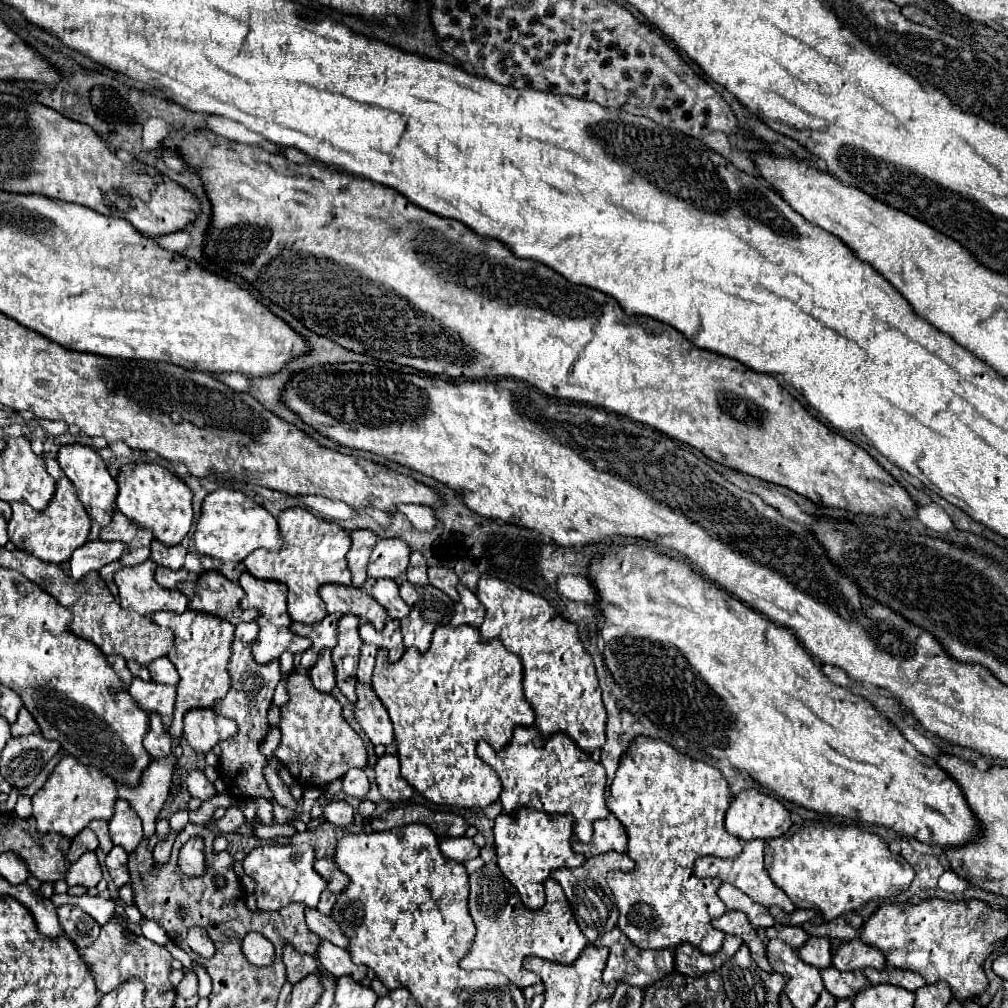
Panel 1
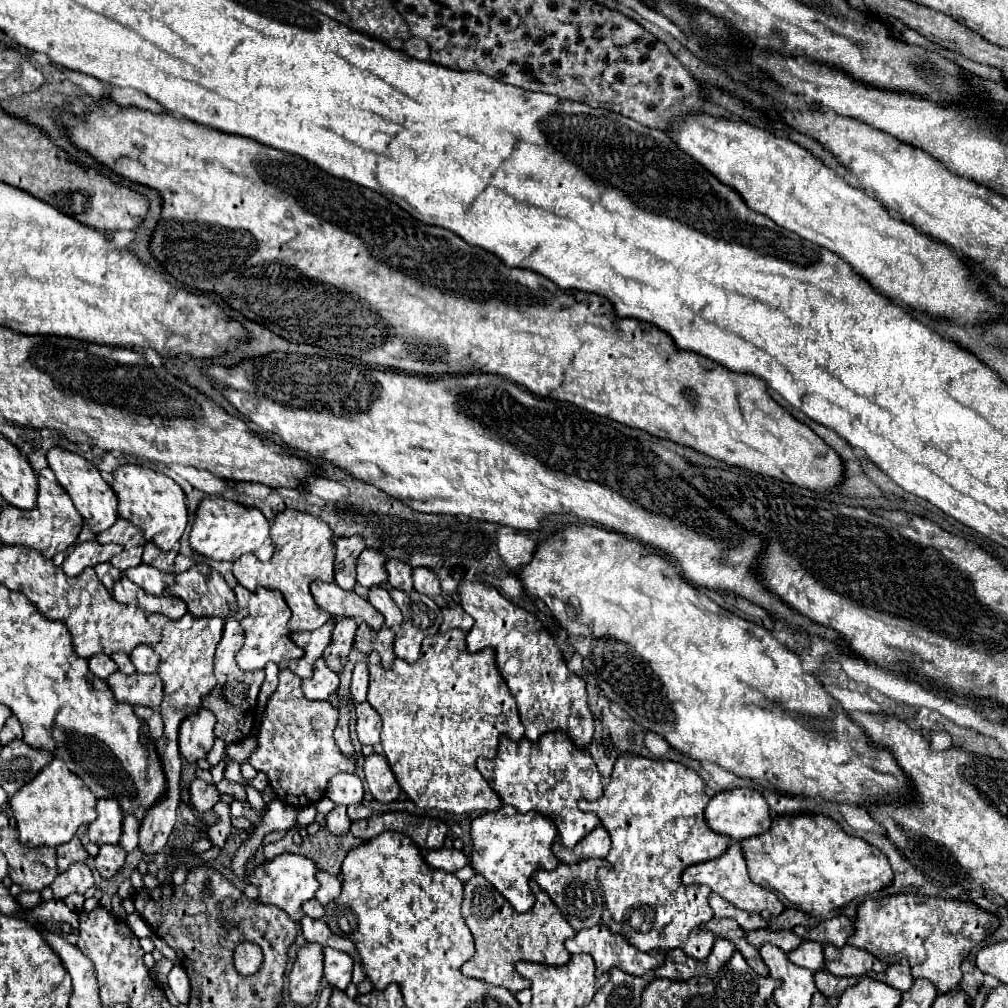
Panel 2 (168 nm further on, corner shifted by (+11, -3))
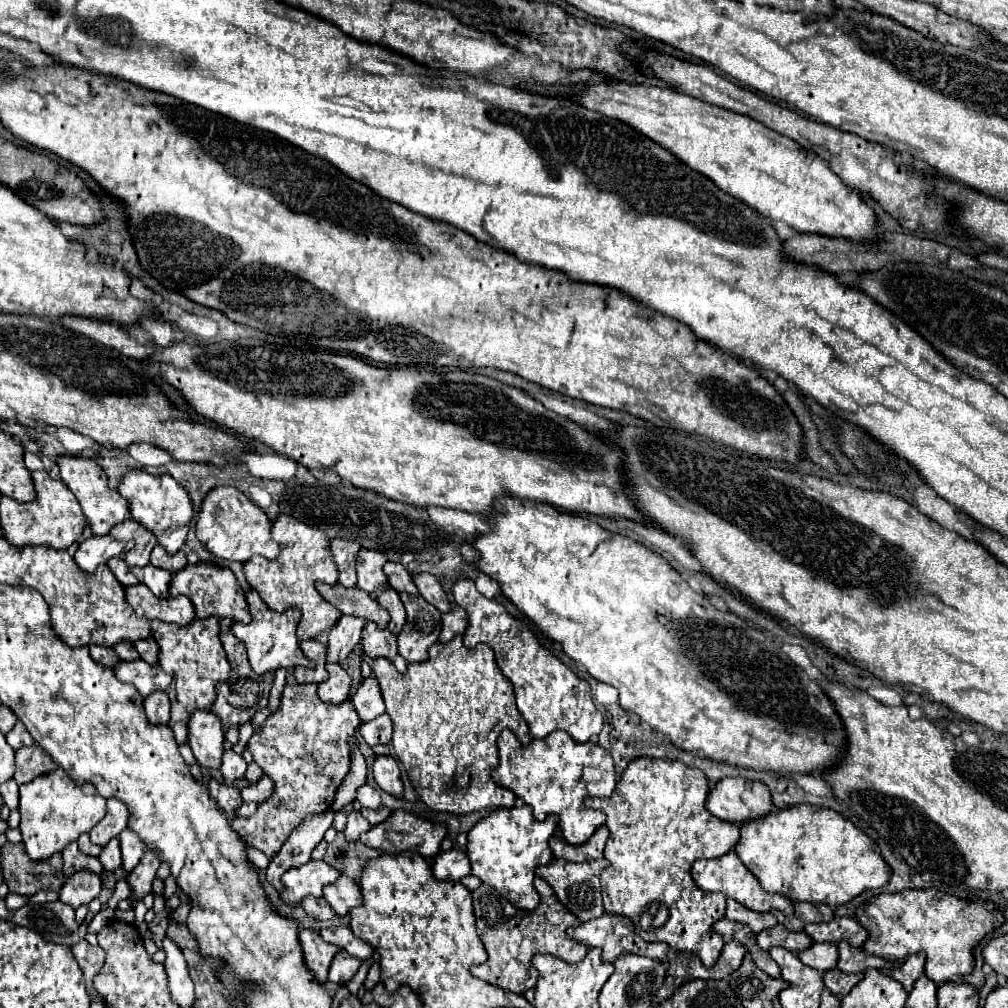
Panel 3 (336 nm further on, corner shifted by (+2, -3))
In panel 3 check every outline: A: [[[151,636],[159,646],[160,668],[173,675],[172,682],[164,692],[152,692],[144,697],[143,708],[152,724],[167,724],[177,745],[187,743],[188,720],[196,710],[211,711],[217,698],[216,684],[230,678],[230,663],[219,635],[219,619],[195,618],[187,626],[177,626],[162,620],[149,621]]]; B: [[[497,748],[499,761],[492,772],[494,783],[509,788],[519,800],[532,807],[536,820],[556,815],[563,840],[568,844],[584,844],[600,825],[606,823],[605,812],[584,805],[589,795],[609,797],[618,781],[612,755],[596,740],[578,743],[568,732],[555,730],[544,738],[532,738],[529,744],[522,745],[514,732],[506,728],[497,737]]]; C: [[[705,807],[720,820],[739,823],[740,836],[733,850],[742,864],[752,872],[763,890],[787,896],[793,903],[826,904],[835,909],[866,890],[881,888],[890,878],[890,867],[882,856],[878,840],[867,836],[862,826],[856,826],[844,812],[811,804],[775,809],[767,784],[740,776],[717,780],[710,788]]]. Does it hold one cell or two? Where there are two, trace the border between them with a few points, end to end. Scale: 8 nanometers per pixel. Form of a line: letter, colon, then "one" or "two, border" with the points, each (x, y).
A: two, border (165, 691), (170, 705), (167, 723)
B: one
C: two, border (774, 809), (759, 817), (746, 819), (739, 823)

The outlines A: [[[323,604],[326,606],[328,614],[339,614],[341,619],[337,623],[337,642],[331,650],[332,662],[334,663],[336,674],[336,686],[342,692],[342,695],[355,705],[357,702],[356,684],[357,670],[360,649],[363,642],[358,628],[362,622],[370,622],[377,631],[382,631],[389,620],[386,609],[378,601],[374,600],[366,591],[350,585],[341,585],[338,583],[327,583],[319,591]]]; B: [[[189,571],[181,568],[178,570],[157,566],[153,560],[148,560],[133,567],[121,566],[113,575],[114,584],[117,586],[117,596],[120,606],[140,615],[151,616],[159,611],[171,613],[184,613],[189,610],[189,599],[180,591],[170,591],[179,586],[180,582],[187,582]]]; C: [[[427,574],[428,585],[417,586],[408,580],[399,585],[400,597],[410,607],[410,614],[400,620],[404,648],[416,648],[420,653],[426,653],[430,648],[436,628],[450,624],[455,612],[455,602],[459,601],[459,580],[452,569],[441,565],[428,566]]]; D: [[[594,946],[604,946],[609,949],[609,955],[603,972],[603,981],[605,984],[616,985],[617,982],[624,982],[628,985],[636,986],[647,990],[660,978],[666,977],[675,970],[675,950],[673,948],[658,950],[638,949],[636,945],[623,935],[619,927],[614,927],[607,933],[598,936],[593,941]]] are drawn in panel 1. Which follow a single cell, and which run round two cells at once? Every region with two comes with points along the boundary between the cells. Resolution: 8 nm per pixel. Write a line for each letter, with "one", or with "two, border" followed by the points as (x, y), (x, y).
A: two, border (341, 616), (350, 613), (359, 616), (364, 621)
B: two, border (157, 566), (153, 573), (154, 579), (161, 586), (169, 589)
C: two, border (428, 584), (439, 588), (454, 602)
D: one

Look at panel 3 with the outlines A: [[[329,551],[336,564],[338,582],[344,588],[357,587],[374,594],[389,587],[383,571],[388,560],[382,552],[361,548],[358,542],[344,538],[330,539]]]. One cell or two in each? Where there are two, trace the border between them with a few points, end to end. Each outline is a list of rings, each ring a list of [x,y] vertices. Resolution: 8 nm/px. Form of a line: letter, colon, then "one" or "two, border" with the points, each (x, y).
A: two, border (361, 548), (355, 555), (356, 586)

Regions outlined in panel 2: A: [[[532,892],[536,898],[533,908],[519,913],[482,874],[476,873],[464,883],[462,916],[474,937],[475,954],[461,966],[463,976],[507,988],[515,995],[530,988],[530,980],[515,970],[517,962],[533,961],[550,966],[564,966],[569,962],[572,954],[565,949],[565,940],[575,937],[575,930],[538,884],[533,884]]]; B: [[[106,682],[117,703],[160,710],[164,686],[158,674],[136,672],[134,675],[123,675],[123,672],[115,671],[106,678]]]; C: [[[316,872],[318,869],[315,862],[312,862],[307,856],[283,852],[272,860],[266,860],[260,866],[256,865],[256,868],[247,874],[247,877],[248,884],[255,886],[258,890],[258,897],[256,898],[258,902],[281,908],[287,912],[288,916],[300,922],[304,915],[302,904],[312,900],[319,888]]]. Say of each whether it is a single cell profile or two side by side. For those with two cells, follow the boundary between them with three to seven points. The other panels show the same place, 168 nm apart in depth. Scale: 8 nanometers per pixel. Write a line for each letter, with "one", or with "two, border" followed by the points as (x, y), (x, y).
A: one
B: one
C: one

